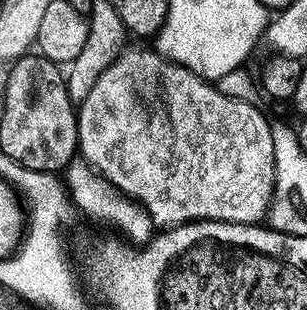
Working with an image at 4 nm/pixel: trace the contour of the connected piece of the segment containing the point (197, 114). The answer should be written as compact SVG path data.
M127 47L115 58L115 62L95 80L82 105L78 106L79 153L82 160L88 161L91 168L106 180L108 185L116 187L120 194L139 202L144 211L152 217L155 227L184 225L190 221L228 221L229 223L253 225L262 222L268 216L275 185L273 137L270 135L268 114L263 114L261 110L259 105L250 105L242 102L241 99L223 95L212 82L204 81L202 77L198 77L184 65L168 61L154 48L130 49Z

